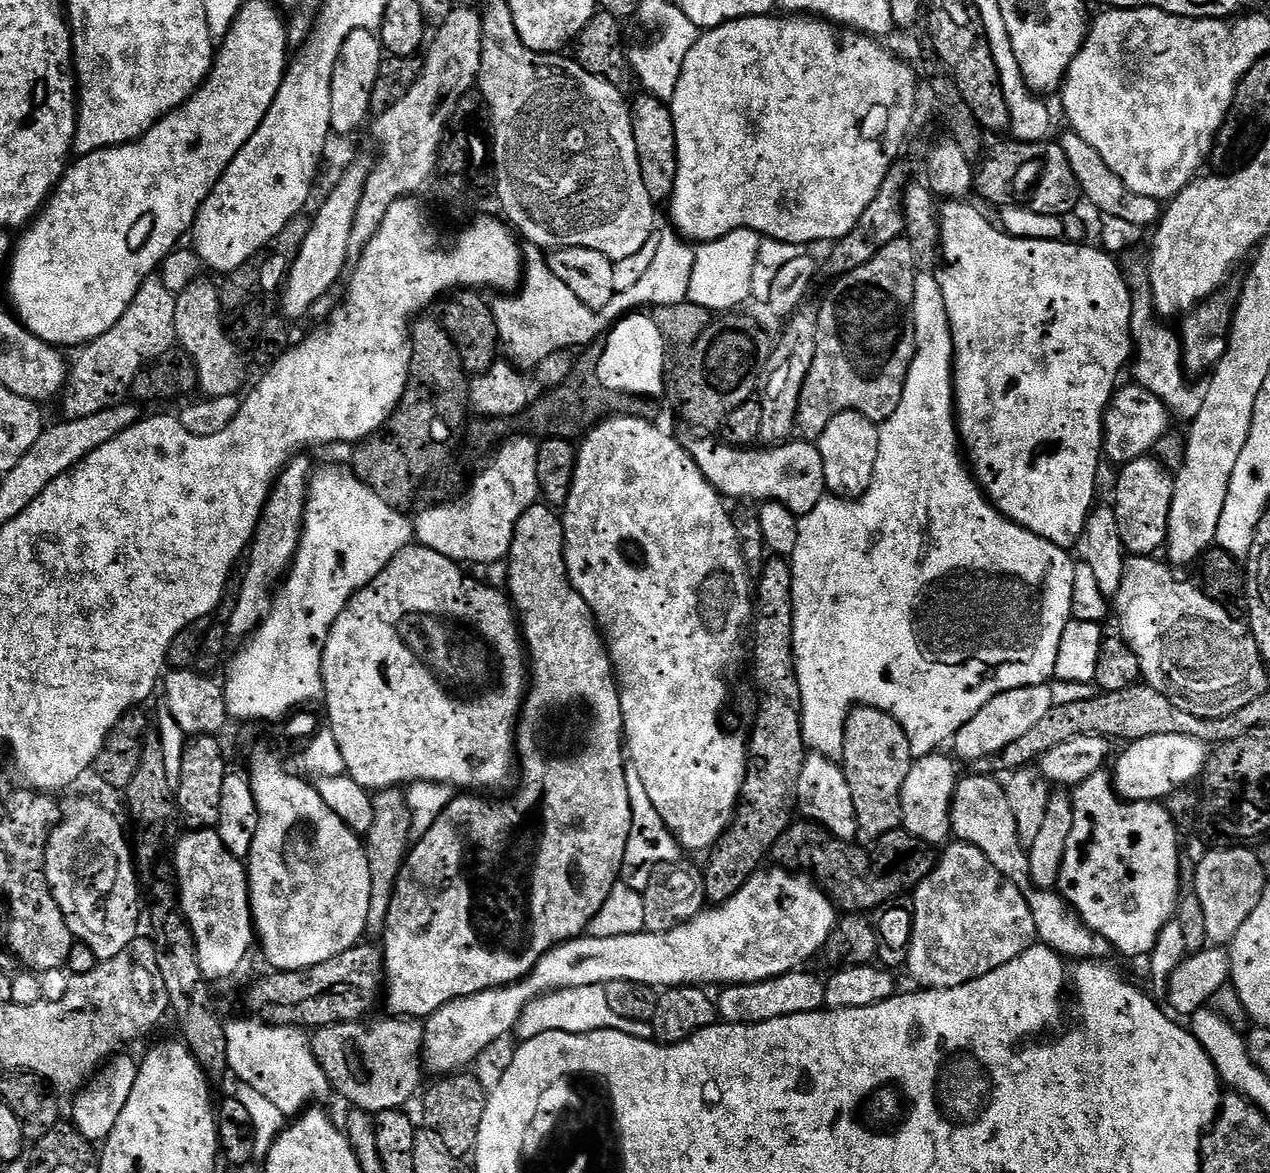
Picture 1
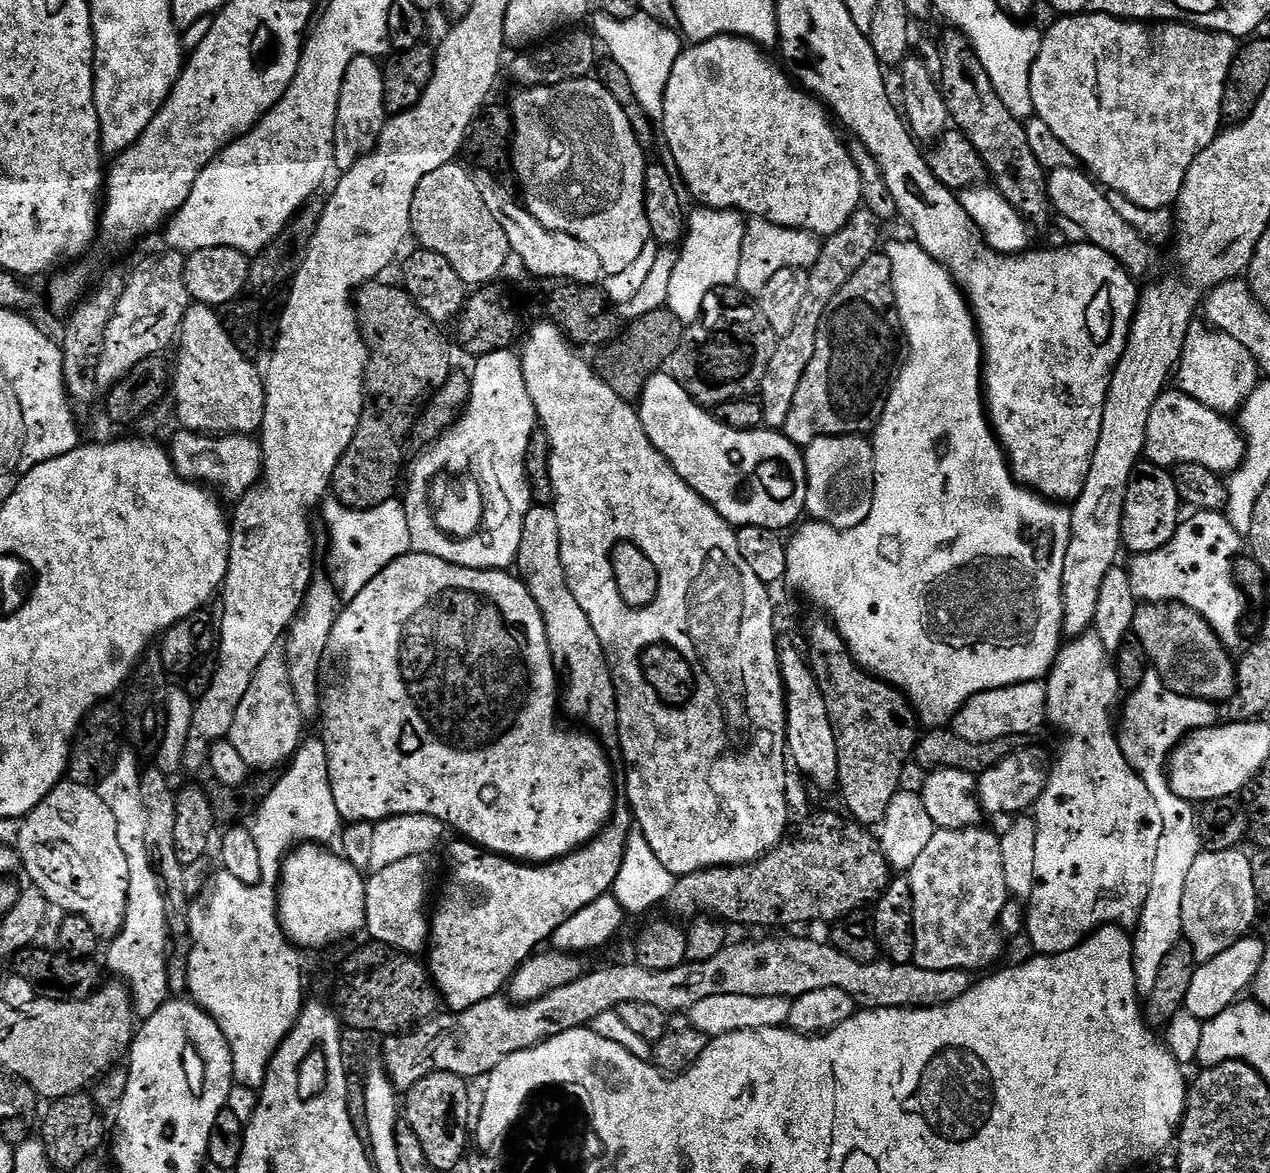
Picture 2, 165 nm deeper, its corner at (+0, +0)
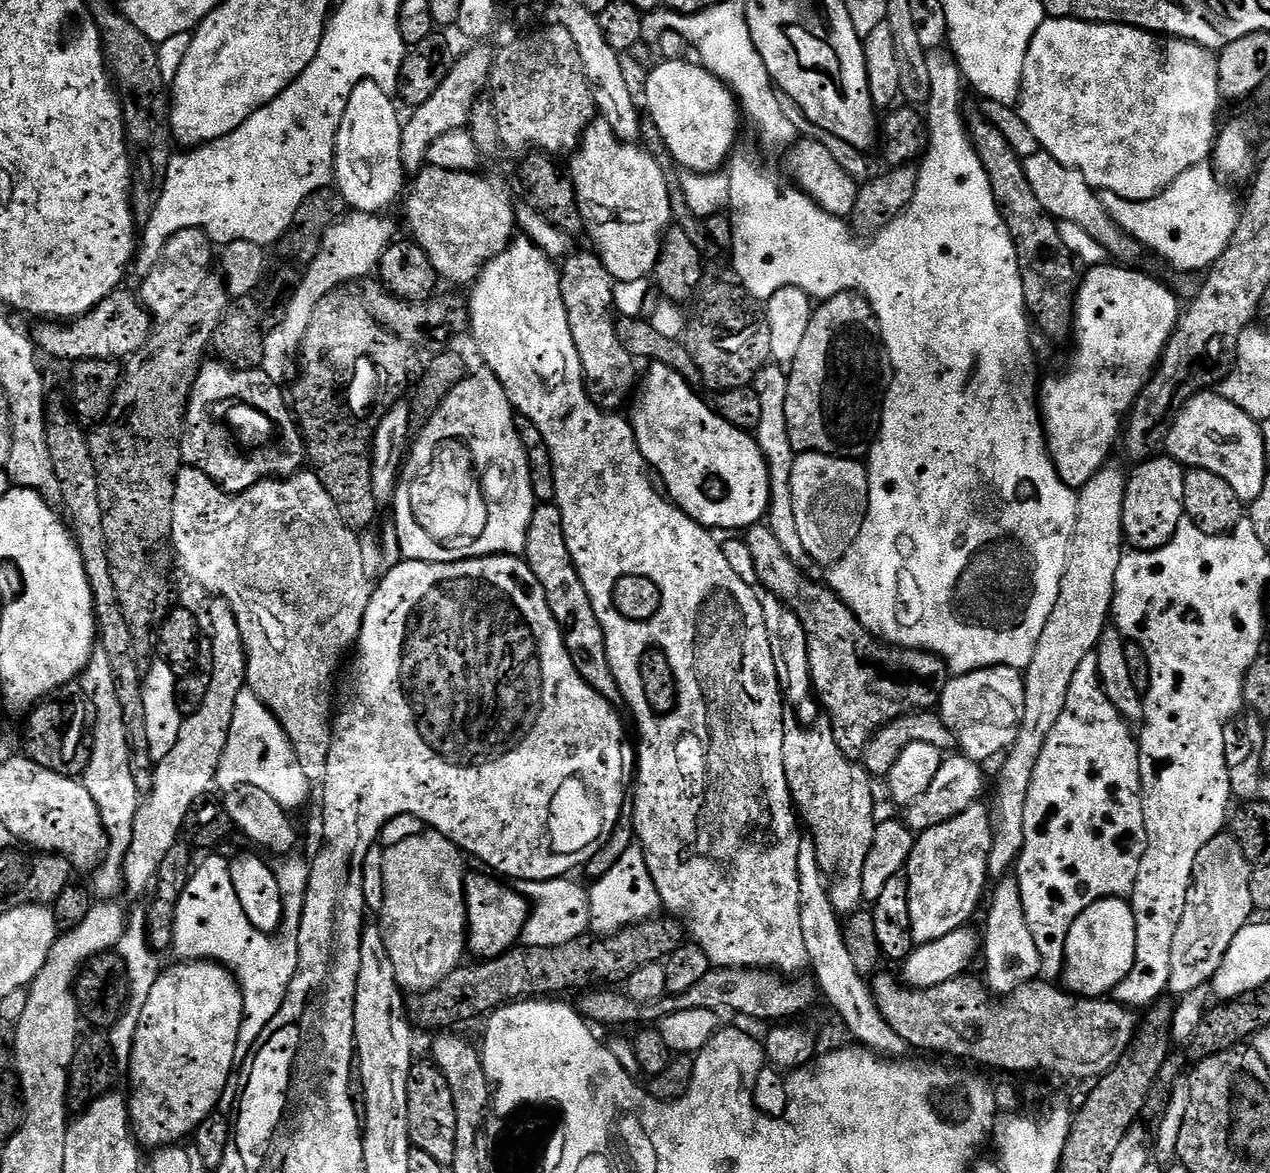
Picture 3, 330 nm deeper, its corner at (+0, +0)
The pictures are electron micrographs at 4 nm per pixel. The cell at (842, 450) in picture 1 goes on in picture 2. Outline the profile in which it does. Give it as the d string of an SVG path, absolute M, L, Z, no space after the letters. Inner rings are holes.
M863 435L823 436L810 442L803 453L808 479L807 515L841 530L866 522L876 493L876 451L871 443Z

